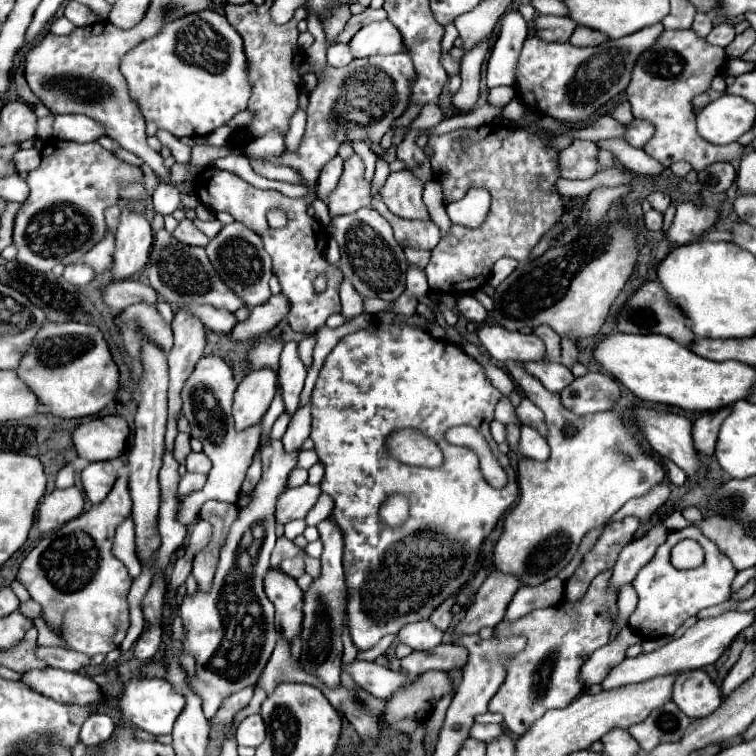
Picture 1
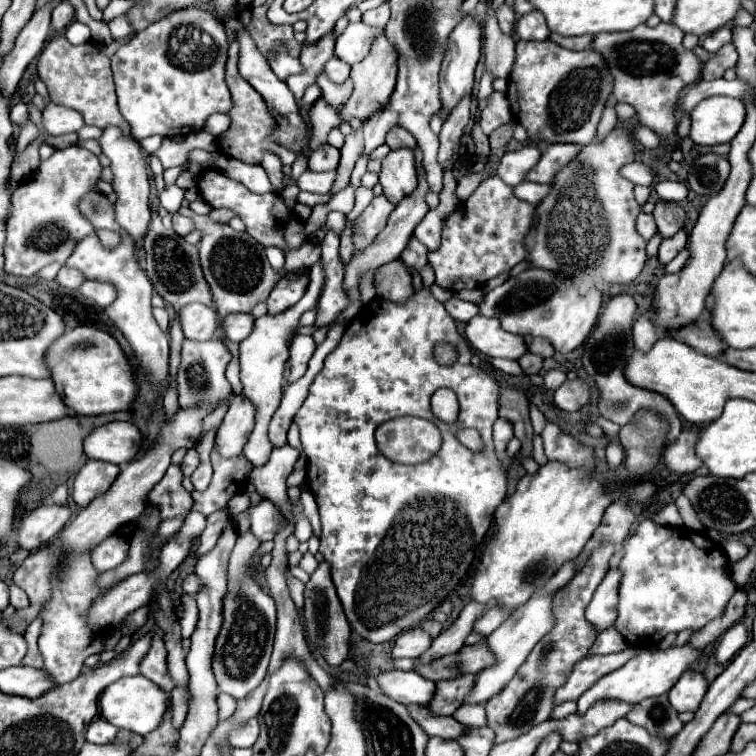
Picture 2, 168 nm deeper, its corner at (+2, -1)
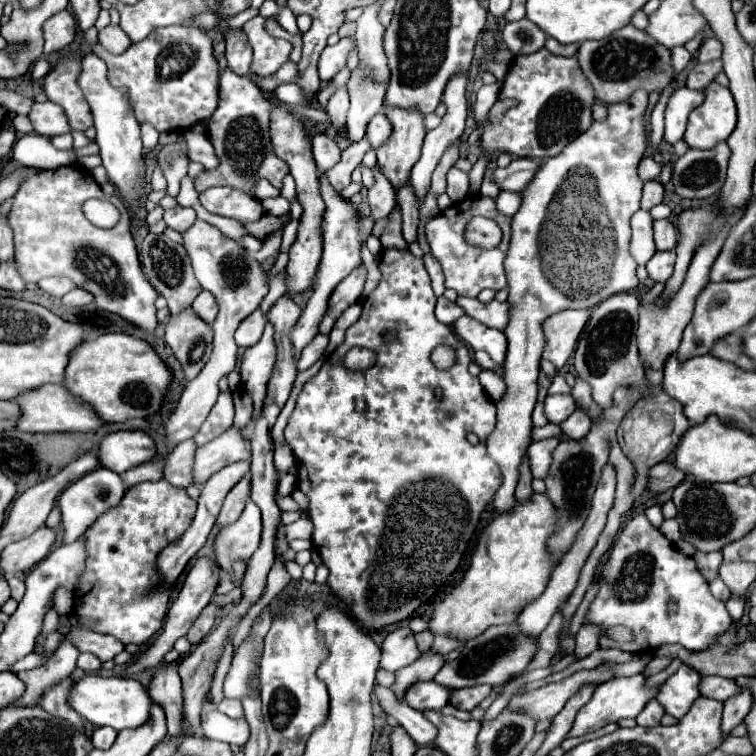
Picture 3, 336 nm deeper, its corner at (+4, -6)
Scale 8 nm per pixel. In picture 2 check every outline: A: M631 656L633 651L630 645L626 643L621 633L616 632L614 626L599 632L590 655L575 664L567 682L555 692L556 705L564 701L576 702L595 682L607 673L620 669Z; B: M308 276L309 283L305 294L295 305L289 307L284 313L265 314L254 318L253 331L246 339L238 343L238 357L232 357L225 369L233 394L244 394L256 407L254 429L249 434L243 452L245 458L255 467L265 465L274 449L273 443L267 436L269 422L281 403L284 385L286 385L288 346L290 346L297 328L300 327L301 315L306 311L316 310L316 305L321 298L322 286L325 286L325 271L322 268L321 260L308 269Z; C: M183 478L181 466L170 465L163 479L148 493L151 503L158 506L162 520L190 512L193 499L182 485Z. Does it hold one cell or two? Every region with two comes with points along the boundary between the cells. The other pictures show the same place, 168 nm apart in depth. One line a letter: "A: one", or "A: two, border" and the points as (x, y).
A: two, border (630, 649), (610, 653), (590, 654)
B: two, border (238, 357), (239, 375), (242, 393)
C: one

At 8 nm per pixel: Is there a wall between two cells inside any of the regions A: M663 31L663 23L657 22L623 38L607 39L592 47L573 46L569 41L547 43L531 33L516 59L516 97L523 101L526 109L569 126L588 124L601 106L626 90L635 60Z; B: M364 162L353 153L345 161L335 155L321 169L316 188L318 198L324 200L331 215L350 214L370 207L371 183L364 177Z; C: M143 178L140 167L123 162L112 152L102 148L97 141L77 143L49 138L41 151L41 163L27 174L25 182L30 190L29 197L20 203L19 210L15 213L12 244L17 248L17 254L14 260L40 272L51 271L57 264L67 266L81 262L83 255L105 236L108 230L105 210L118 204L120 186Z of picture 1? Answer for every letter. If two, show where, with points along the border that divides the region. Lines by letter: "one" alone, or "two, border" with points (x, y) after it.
A: one
B: two, border (344, 161), (338, 181), (326, 200)
C: one

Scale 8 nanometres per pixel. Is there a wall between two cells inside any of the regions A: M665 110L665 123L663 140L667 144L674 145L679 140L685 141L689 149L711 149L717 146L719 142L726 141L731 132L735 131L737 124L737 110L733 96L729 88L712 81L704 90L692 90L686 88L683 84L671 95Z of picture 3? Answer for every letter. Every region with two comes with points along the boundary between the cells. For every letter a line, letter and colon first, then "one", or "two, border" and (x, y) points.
A: two, border (704, 90), (702, 102), (688, 114), (682, 139)

